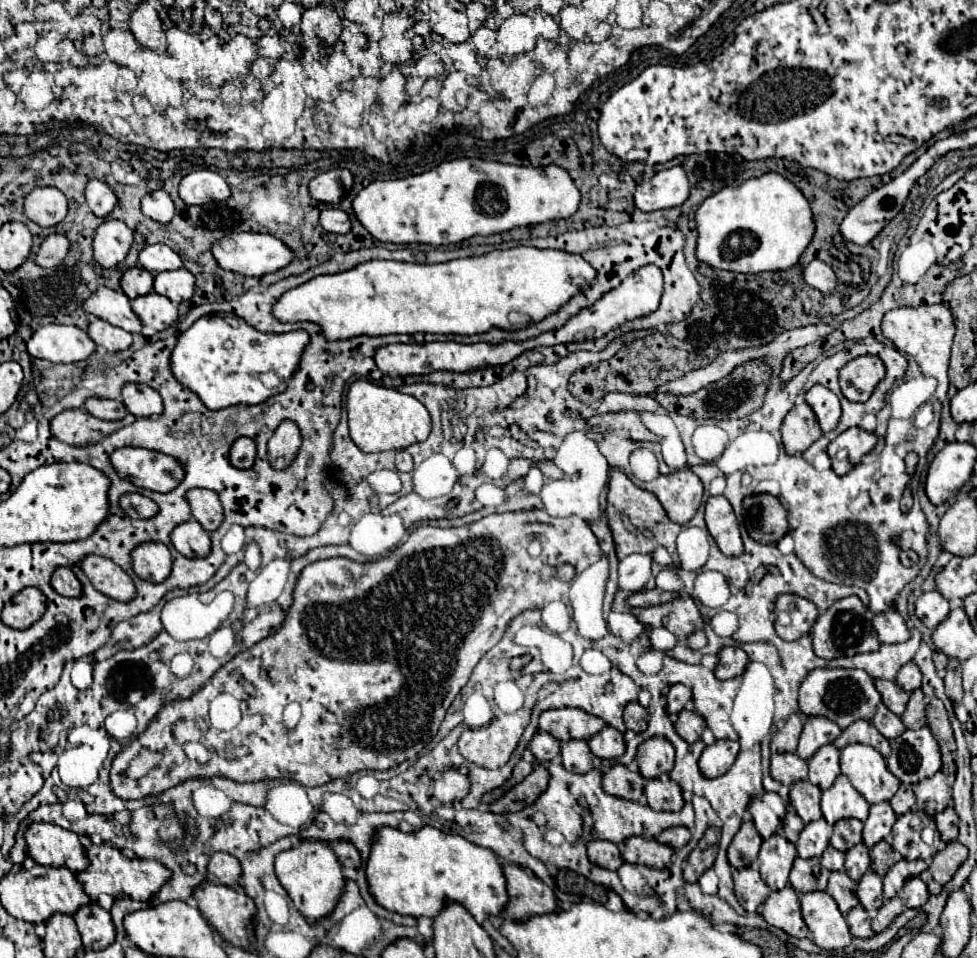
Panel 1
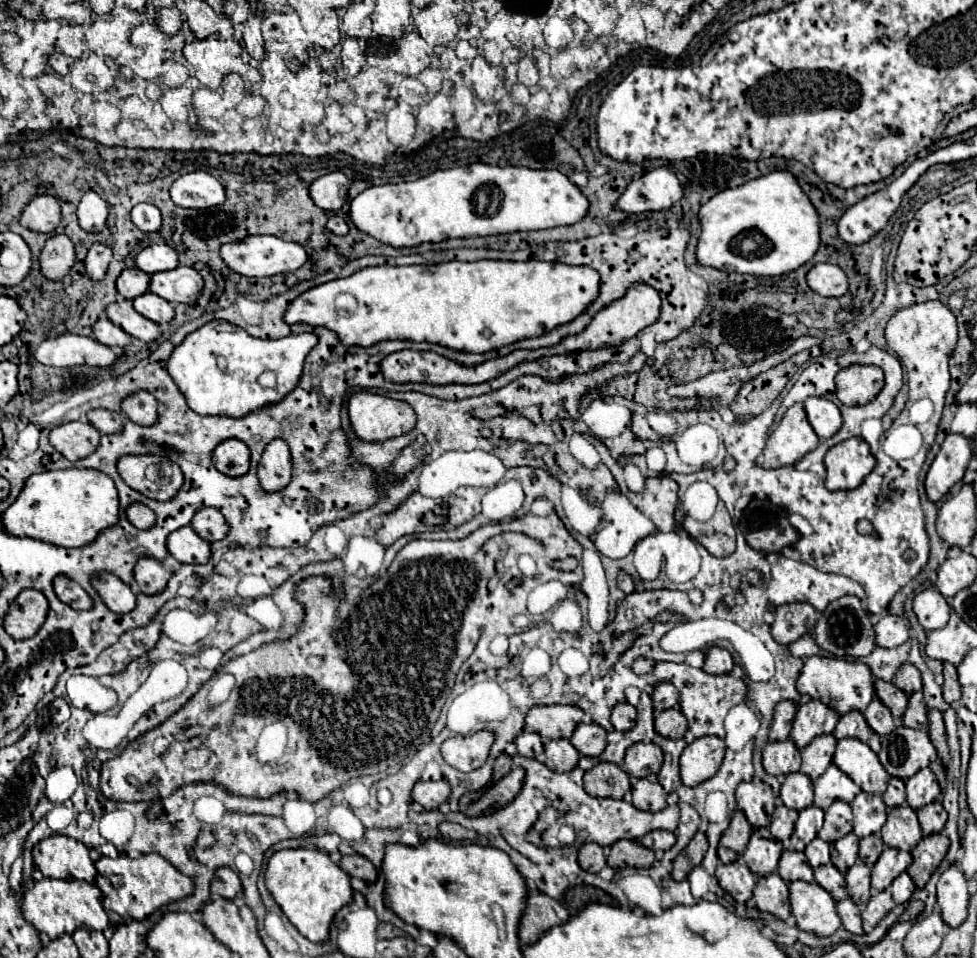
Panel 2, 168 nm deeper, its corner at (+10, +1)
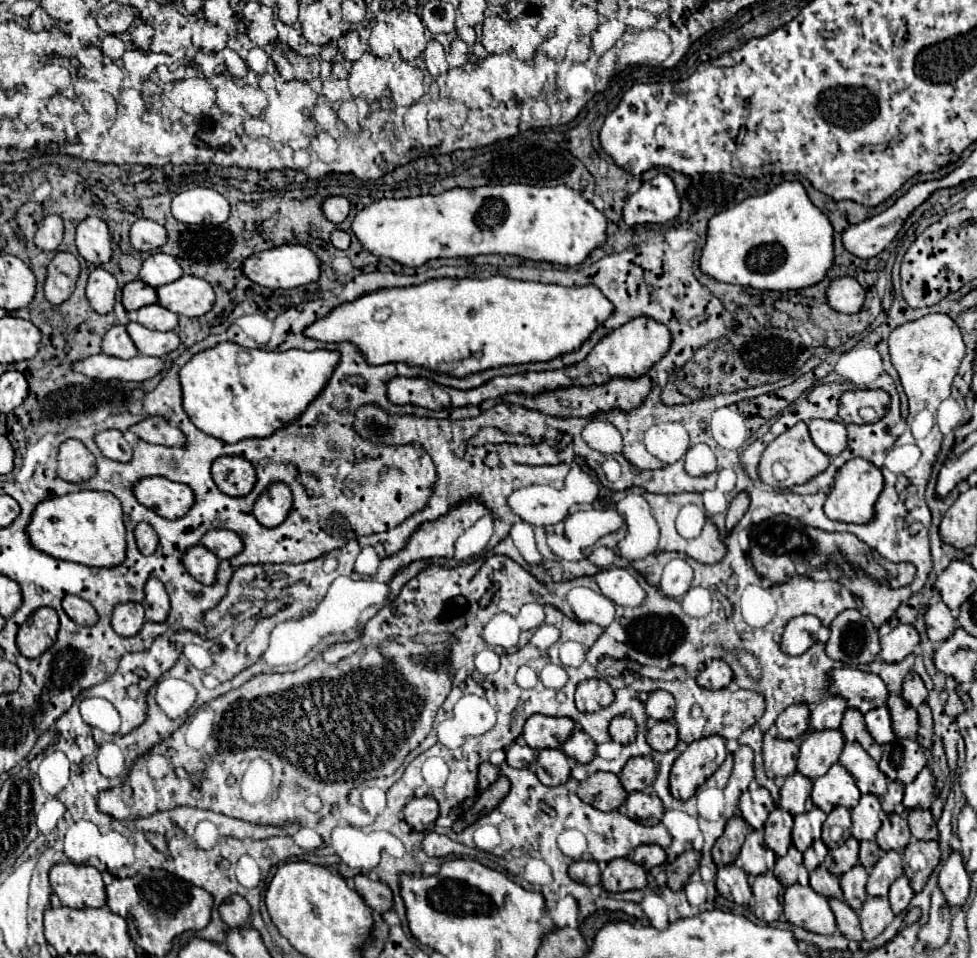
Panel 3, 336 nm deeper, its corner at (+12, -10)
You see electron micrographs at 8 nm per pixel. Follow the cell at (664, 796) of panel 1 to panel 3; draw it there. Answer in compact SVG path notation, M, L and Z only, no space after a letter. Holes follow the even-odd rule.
M642 791L630 793L628 801L626 801L626 815L634 821L640 821L644 825L656 825L660 823L662 815L664 815L664 807L662 801L656 795L646 795Z

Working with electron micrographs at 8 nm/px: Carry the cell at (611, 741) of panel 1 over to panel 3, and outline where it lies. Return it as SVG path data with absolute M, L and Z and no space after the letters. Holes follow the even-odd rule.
M574 731L562 745L562 751L576 763L590 763L596 757L596 743L584 731Z

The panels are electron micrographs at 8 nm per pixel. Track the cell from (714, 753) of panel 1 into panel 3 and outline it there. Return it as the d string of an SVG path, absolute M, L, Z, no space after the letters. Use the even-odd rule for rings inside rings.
M718 735L698 739L674 761L670 771L670 793L676 799L690 799L696 789L722 765L728 751Z

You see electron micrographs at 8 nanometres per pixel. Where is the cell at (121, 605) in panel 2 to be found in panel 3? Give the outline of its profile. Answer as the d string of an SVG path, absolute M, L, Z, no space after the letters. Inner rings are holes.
M120 603L112 609L112 627L122 637L136 635L144 621L144 607L140 603Z

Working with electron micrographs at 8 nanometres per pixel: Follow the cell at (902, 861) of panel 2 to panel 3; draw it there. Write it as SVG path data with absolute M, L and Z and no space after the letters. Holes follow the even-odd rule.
M888 851L870 871L868 883L866 883L866 891L868 895L874 897L886 897L890 885L904 875L902 869L902 855L898 851Z

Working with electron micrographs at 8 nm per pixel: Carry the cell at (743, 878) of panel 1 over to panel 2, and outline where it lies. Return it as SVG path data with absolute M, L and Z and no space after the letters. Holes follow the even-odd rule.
M742 858L732 864L718 864L716 878L722 890L726 890L736 902L746 902L756 886L756 878Z

